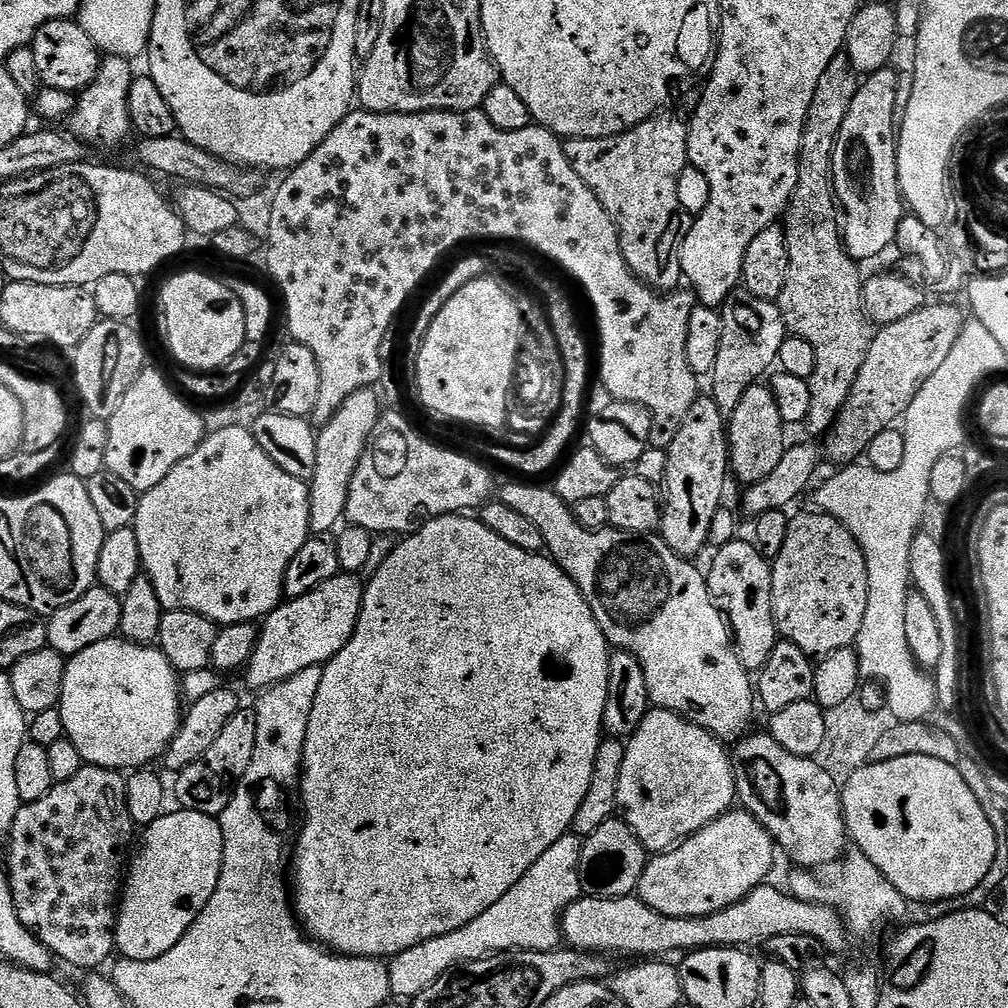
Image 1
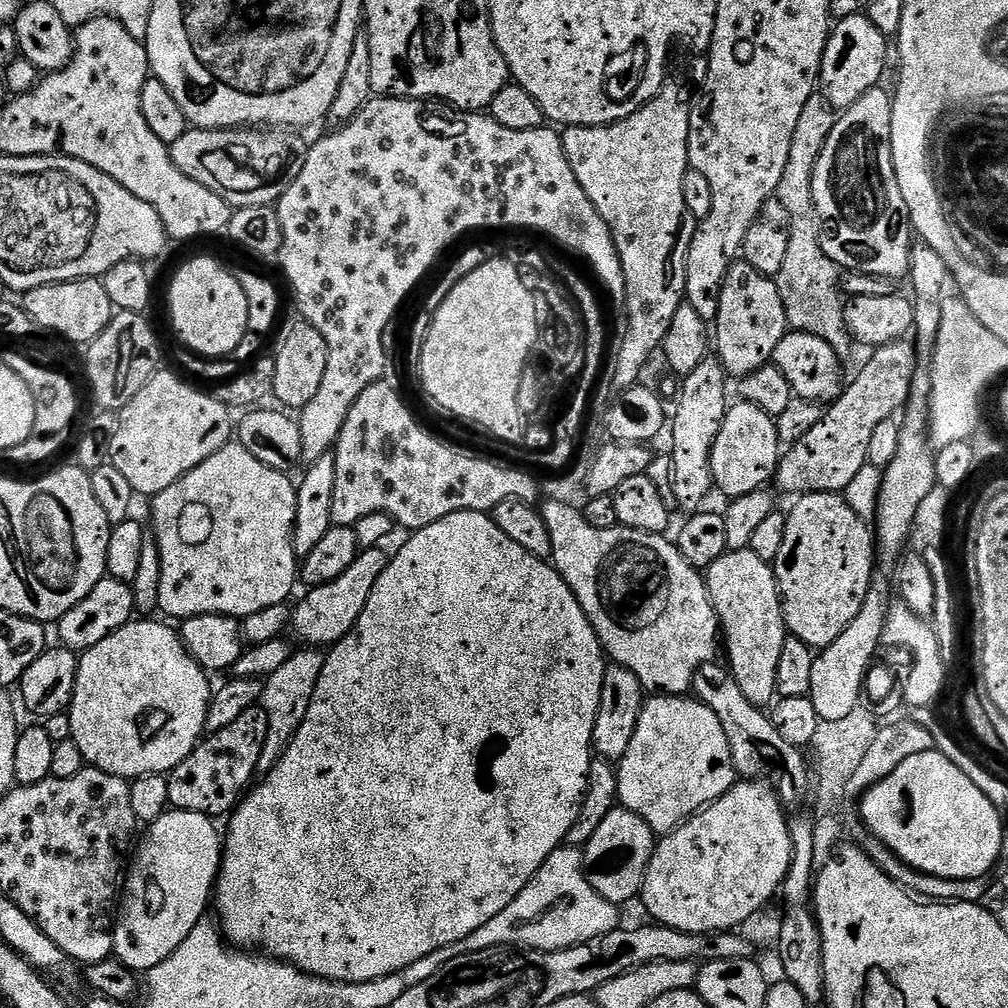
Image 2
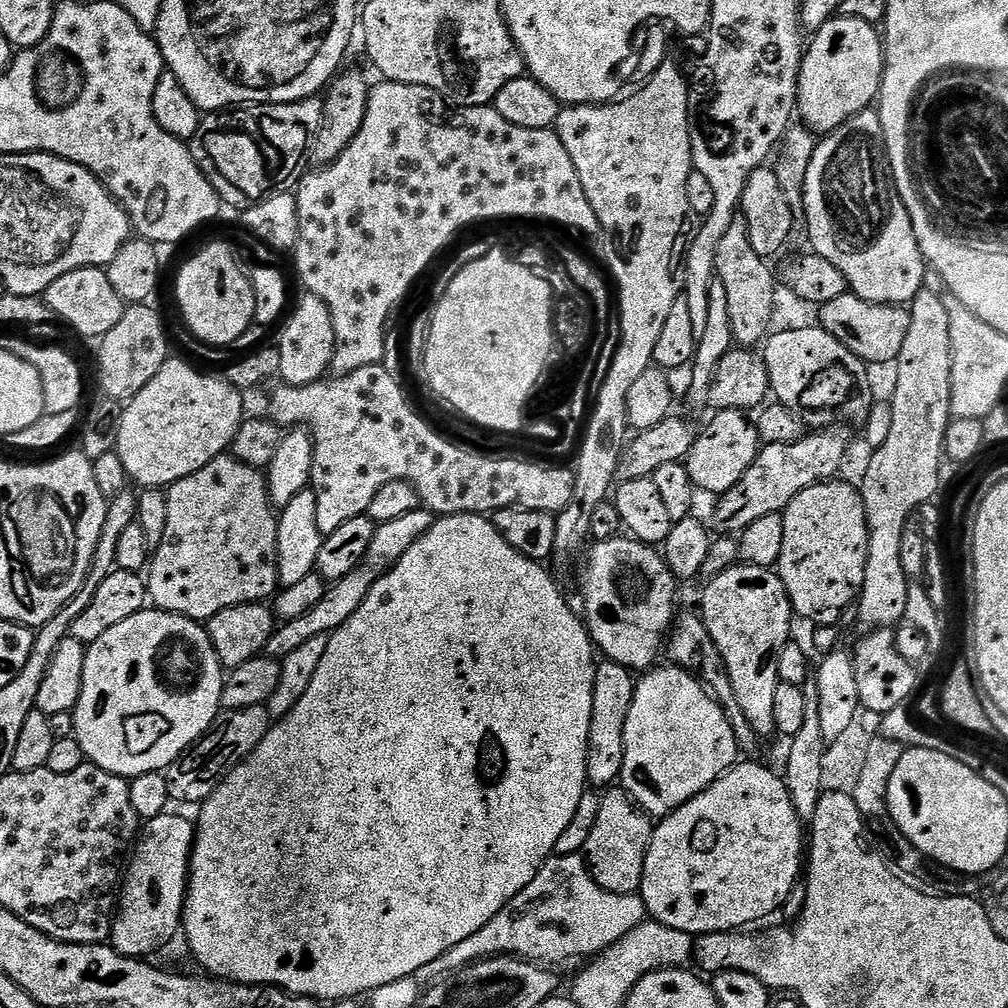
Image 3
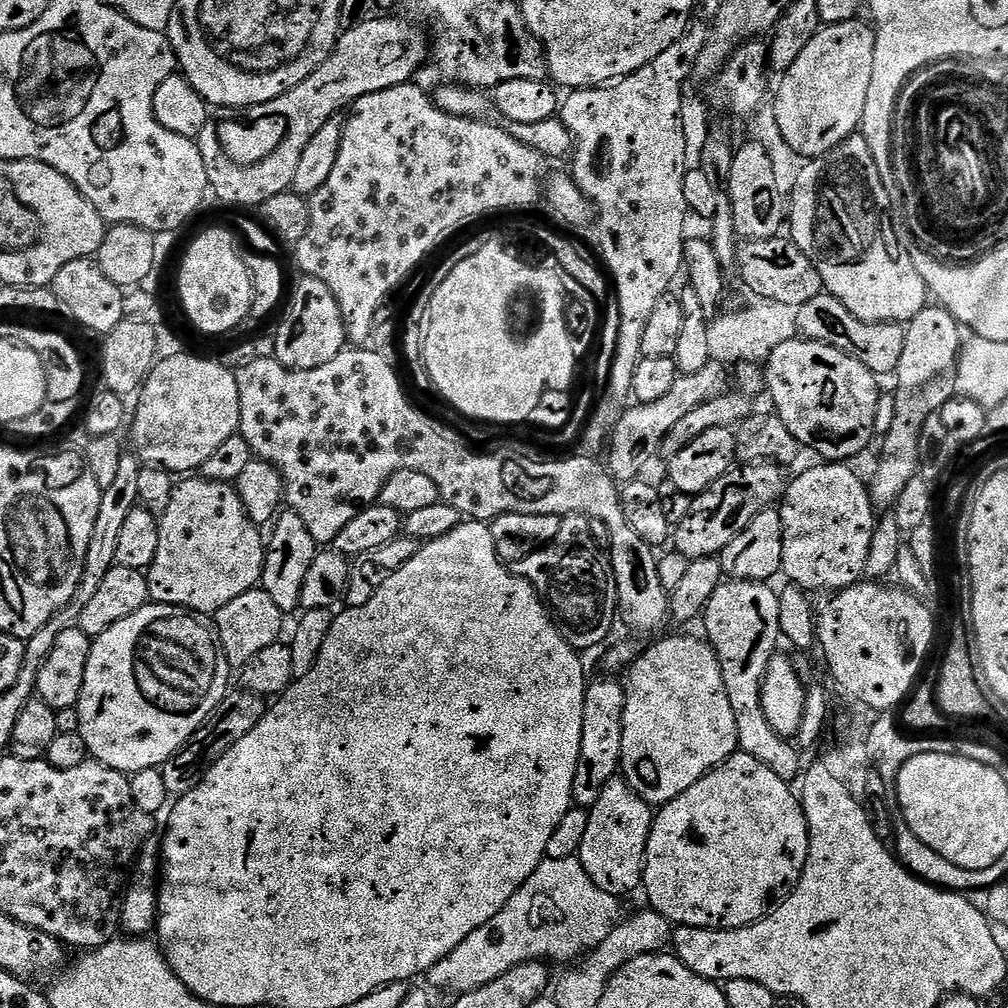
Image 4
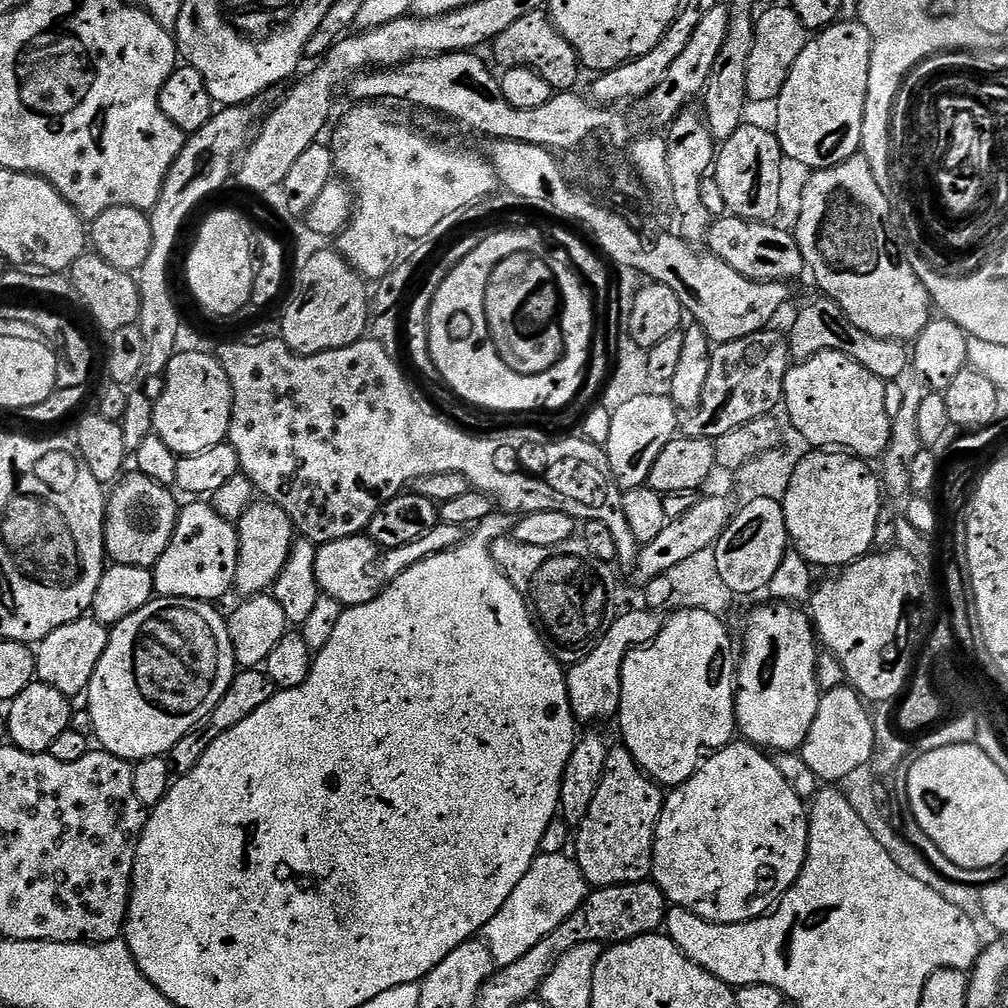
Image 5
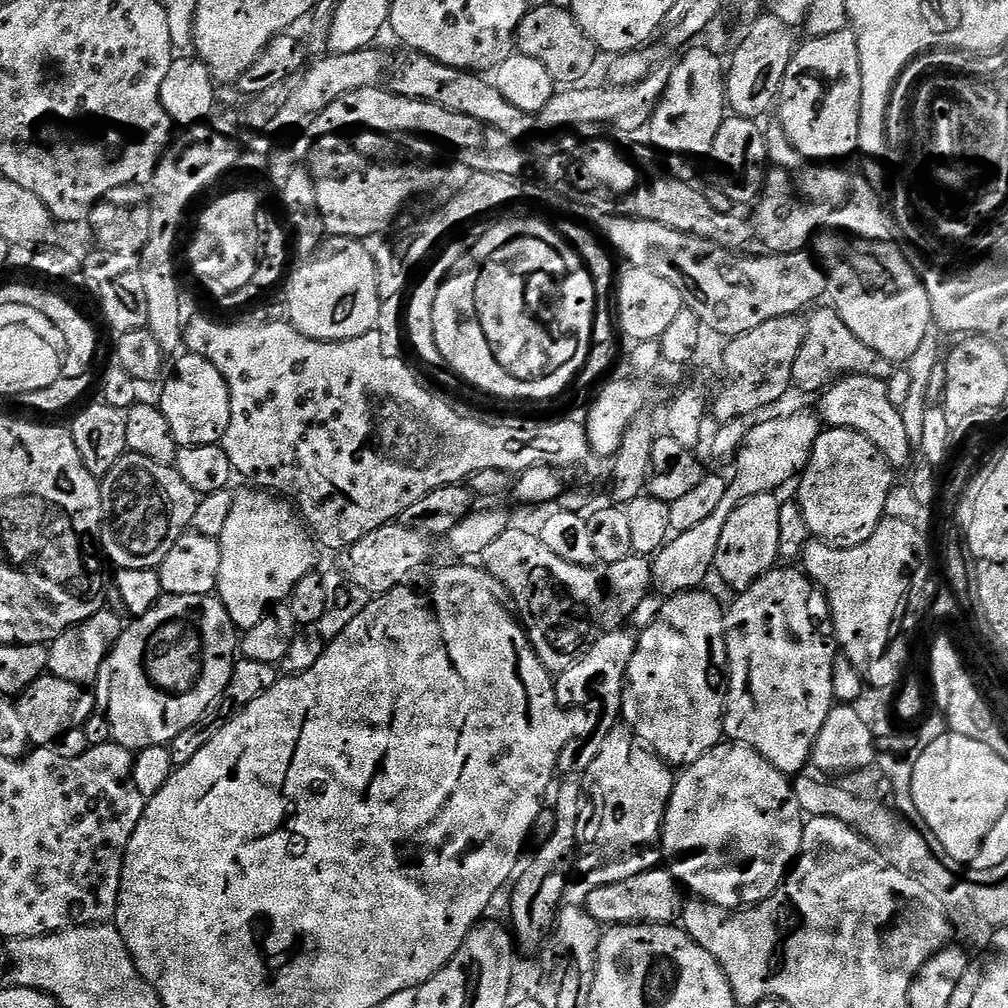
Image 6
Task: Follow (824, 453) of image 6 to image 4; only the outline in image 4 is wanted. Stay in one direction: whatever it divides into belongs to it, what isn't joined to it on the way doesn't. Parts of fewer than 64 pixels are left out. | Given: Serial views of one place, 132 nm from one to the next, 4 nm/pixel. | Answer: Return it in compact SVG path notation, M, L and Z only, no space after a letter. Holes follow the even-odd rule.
M816 462L813 468L808 468L805 470L801 476L791 477L790 483L787 485L786 491L779 501L778 511L780 513L780 521L784 527L784 541L782 542L782 558L784 559L782 565L783 575L788 575L788 580L804 592L808 594L814 594L814 592L820 592L823 588L832 588L831 590L839 590L841 588L849 588L852 584L861 583L862 577L864 576L864 571L867 566L867 559L870 553L871 538L874 537L874 532L876 528L876 523L878 521L878 512L872 503L872 498L870 495L870 488L867 483L864 484L860 481L860 476L855 472L854 469L848 468L847 463L844 462Z

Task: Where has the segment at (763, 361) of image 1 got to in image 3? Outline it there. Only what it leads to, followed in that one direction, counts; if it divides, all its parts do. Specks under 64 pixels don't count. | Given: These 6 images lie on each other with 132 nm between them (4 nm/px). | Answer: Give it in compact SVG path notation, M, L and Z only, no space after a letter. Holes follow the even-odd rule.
M742 228L728 230L715 248L713 271L719 287L726 291L733 339L746 348L759 345L765 339L771 325L776 278L774 281L765 264L767 263L763 257L750 246L748 233Z

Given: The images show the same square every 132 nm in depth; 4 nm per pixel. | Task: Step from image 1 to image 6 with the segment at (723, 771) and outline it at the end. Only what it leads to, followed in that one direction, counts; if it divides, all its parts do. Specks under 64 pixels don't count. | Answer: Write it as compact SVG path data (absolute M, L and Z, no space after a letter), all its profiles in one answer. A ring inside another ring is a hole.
M707 590L678 593L664 600L658 618L639 633L636 649L630 658L622 720L645 748L656 753L669 766L687 766L698 762L702 754L721 743L724 736L726 707L726 669L728 651L724 641L725 609Z

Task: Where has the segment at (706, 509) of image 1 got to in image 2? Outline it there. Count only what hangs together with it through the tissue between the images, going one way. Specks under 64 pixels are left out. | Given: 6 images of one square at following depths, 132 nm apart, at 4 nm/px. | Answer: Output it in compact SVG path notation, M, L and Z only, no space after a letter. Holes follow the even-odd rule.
M706 358L690 370L688 376L683 377L680 388L680 397L676 400L676 413L670 416L670 432L672 428L672 485L674 486L674 498L676 508L684 511L684 514L691 514L701 511L705 507L704 499L708 496L708 491L713 491L712 471L710 470L710 454L714 446L714 438L718 438L718 430L722 430L724 415L730 407L728 400L729 377L724 371L723 365L716 358Z

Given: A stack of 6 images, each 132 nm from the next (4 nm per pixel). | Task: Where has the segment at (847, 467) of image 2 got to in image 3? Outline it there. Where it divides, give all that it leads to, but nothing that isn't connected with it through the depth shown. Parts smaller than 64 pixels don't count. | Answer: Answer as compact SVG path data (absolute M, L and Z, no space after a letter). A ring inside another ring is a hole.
M844 426L822 428L806 434L801 440L795 440L789 444L764 444L760 452L754 458L750 470L742 474L740 481L729 492L723 493L716 504L716 520L724 524L723 531L728 534L736 534L750 527L758 518L766 518L766 514L775 512L783 513L793 498L802 494L810 486L820 483L821 480L830 480L837 475L836 472L844 464L844 455L848 452L848 432Z

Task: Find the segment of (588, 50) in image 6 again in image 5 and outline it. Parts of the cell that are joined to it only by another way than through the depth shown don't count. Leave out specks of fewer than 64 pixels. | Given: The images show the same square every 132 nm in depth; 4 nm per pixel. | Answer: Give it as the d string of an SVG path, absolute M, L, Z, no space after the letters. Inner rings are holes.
M541 10L534 14L526 14L514 26L509 26L502 30L502 34L494 41L496 47L496 60L500 63L501 69L505 68L529 68L534 70L556 92L571 92L577 87L580 80L582 65L574 46L562 38L562 34L552 25L552 21L547 11Z

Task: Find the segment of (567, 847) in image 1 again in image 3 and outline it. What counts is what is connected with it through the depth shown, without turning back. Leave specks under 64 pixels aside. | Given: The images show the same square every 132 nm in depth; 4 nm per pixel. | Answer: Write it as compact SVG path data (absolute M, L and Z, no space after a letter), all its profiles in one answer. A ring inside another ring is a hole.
M553 855L538 870L534 882L522 890L508 905L474 938L458 942L454 950L446 950L442 958L434 958L430 966L422 966L418 974L424 982L435 982L451 973L475 964L490 956L518 956L544 966L557 966L563 960L572 960L575 956L595 958L605 952L614 942L618 942L634 926L645 923L648 907L638 894L614 894L602 890L598 882L588 873L583 855Z

